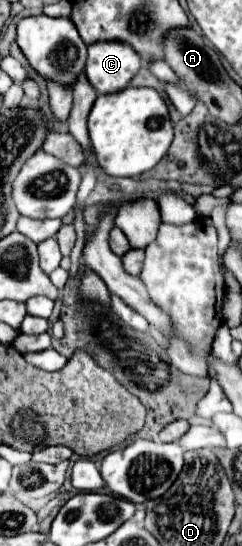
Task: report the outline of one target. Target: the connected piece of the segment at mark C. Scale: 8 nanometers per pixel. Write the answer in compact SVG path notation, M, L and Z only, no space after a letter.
M100 42L88 46L86 78L98 94L124 90L140 66L142 62L138 54L122 42Z

